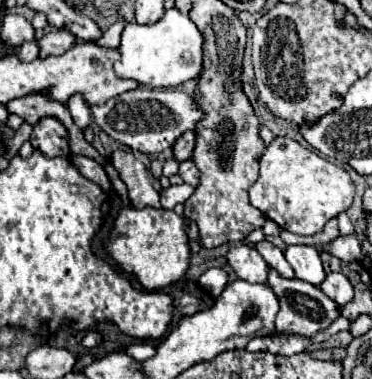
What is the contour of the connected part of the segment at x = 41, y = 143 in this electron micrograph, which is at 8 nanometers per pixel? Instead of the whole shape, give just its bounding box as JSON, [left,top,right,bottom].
[29,117,69,157]

